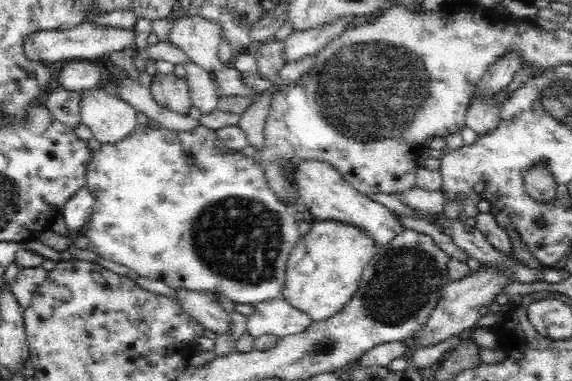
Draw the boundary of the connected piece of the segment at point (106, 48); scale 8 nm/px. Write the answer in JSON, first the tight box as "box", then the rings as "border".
{"box":[23,21,134,62],"border":[[[86,21],[79,26],[72,27],[67,31],[38,31],[32,33],[24,41],[23,49],[27,57],[34,62],[58,62],[58,60],[81,61],[83,58],[96,59],[107,58],[112,52],[123,51],[134,46],[134,30],[122,27],[107,27],[95,25]]]}

